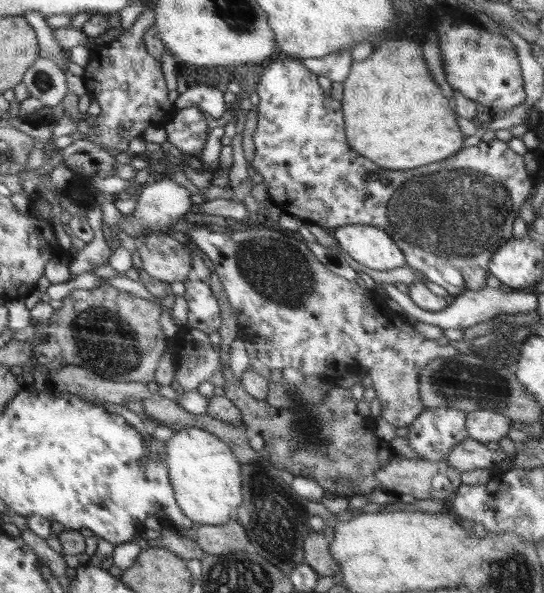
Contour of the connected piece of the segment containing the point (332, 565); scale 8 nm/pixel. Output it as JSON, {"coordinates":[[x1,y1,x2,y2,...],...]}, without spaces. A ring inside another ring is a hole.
{"coordinates":[[309,531,303,540,305,563,311,565,320,576,332,577,340,573,340,564,330,554,329,539,322,532]]}

